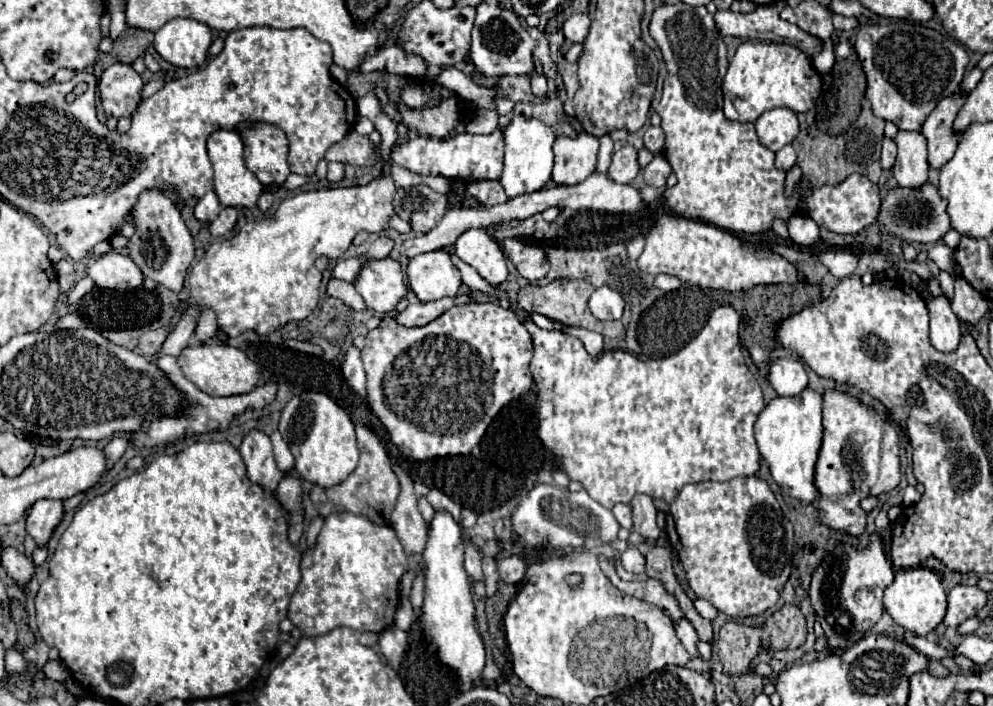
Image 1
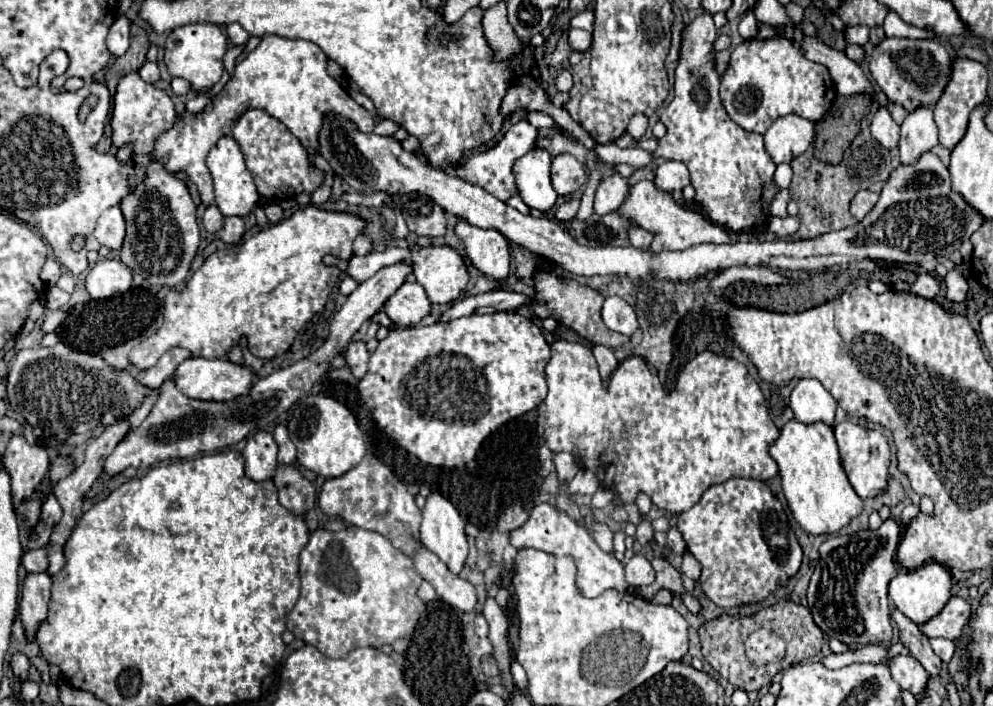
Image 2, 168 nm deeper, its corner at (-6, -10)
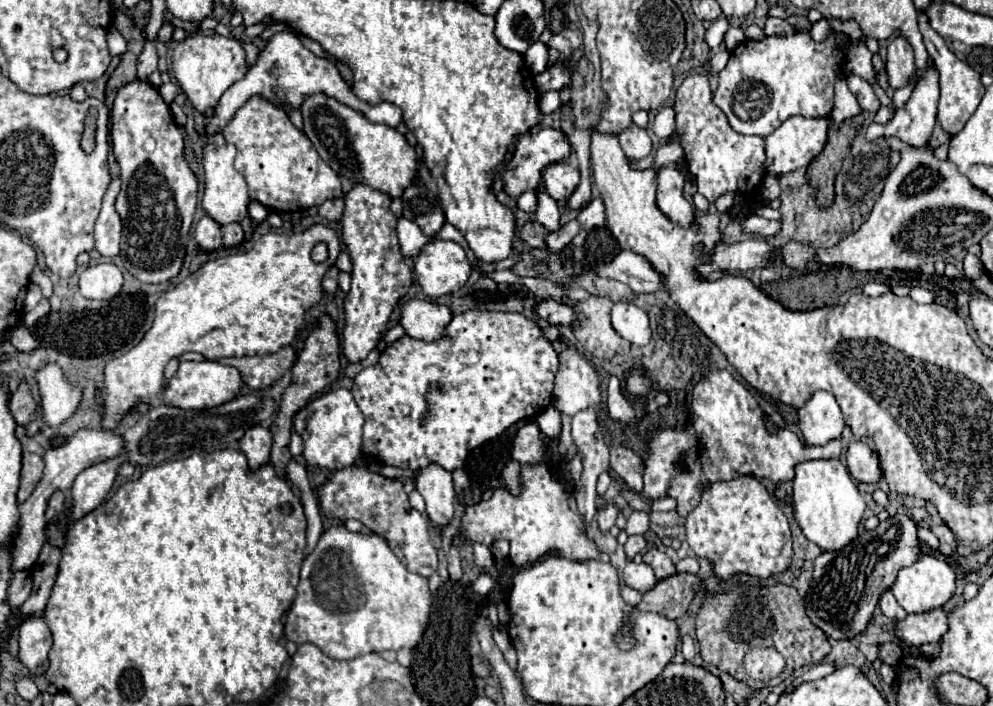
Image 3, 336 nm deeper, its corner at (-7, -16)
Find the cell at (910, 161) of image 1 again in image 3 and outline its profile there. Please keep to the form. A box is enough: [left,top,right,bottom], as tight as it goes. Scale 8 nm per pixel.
[866,66,940,146]

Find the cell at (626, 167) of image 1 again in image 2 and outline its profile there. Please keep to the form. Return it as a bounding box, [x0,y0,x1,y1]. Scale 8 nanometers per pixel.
[595,174,629,216]

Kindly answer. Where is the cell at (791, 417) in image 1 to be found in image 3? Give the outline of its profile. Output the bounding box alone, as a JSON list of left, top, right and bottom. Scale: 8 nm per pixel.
[794,460,866,552]

